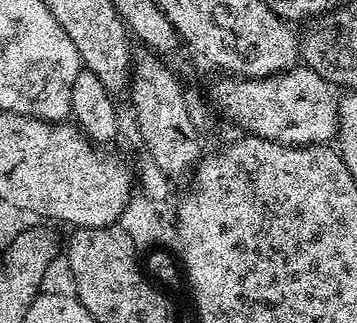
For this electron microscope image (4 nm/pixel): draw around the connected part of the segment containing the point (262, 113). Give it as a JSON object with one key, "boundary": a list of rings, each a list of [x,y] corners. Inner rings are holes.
{"boundary":[[[294,66],[288,68],[285,72],[276,72],[273,76],[263,76],[260,80],[251,80],[248,78],[221,78],[217,85],[213,88],[213,100],[238,124],[239,127],[245,128],[246,133],[258,136],[264,140],[271,142],[279,142],[280,144],[329,144],[330,141],[338,135],[338,97],[333,97],[334,89],[319,74],[315,74],[315,70],[304,66]]]}

